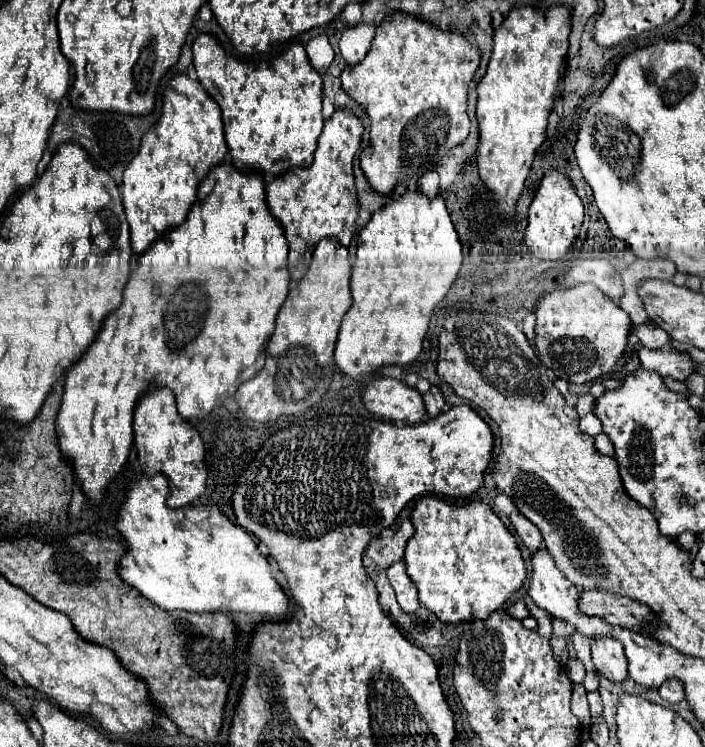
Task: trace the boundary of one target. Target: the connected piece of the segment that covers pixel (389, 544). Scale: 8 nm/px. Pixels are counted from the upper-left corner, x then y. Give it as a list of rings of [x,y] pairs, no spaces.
[[[403,520],[391,538],[375,538],[367,546],[365,554],[379,566],[379,568],[389,568],[393,562],[403,560],[405,554],[405,544],[409,538],[415,534],[415,528],[411,520]]]

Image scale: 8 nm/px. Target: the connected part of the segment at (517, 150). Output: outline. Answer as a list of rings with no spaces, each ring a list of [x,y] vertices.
[[[519,6],[513,8],[495,30],[489,66],[477,84],[477,166],[479,178],[491,192],[501,216],[515,214],[515,204],[525,190],[525,178],[535,152],[545,140],[547,118],[555,104],[555,90],[569,48],[569,16],[569,10],[563,6],[547,12]]]

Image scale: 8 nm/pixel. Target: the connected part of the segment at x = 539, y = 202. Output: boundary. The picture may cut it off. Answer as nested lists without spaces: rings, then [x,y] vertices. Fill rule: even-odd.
[[[559,172],[547,174],[539,190],[531,202],[529,208],[529,224],[525,230],[525,244],[539,260],[561,260],[567,256],[571,244],[575,242],[579,228],[583,224],[583,204],[575,190],[569,184],[569,178],[565,178]]]

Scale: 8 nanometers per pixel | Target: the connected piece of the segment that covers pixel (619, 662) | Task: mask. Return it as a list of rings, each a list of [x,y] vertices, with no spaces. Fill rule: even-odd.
[[[613,638],[591,640],[591,660],[597,672],[611,682],[625,682],[629,678],[627,658],[623,654],[621,642]]]

